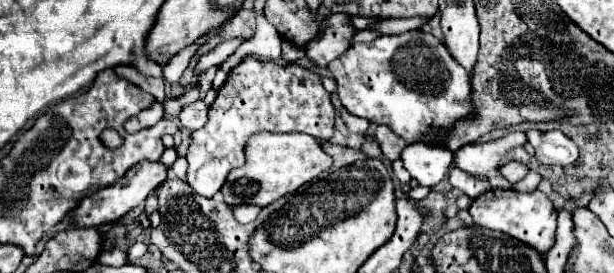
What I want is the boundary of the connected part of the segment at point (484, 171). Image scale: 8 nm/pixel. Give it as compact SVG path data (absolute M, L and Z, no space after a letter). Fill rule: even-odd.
M509 132L507 136L491 142L467 144L455 152L455 164L469 174L487 176L492 189L511 189L512 184L499 173L500 161L506 156L506 150L523 146L525 142L527 138L523 132Z

